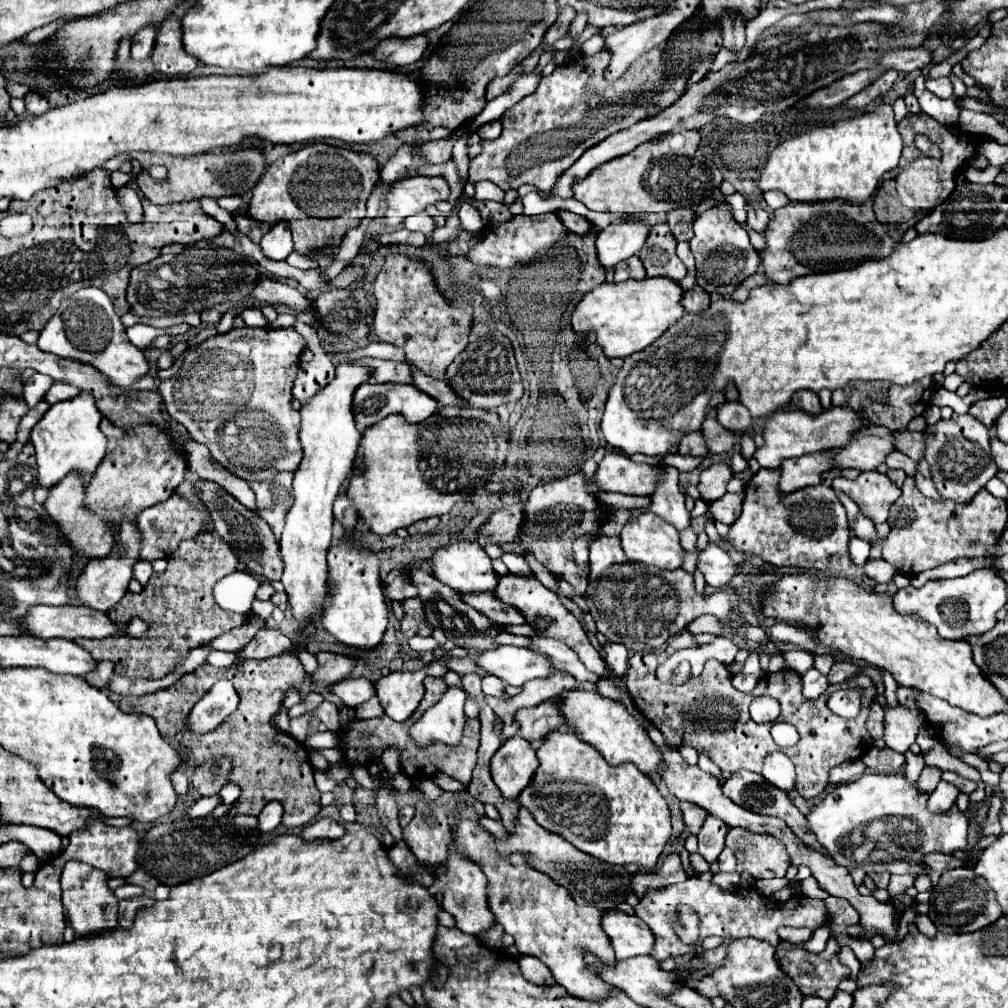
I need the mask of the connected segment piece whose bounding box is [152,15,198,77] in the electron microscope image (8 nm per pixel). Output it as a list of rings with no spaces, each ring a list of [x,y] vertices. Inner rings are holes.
[[[172,15],[168,17],[156,35],[154,51],[152,51],[152,63],[156,63],[158,71],[168,77],[180,77],[190,75],[196,69],[196,59],[184,51],[180,43],[180,17]]]

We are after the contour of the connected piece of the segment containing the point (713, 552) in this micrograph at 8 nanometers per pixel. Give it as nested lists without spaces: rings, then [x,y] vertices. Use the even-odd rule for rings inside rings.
[[[712,543],[700,553],[698,567],[702,569],[706,583],[712,589],[722,589],[724,585],[728,585],[732,581],[732,577],[744,573],[744,567],[740,563],[734,563],[732,557],[724,549],[720,549]]]

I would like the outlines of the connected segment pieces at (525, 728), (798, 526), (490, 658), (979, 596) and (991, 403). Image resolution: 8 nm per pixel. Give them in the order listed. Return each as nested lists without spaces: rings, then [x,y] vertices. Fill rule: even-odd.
[[[554,699],[550,701],[544,701],[540,703],[538,707],[530,707],[530,709],[520,709],[516,713],[516,723],[520,725],[520,735],[532,743],[532,741],[538,741],[542,739],[548,731],[554,731],[554,729],[560,729],[564,723],[562,723],[562,713],[558,707],[560,703],[554,703]]]
[[[758,469],[746,483],[742,515],[730,527],[728,541],[736,549],[756,553],[776,567],[800,567],[810,571],[836,571],[854,567],[848,557],[846,509],[824,485],[804,487],[788,495],[778,495],[780,469]]]
[[[502,645],[494,651],[480,653],[476,663],[490,675],[500,677],[506,685],[516,687],[532,679],[546,679],[554,673],[550,657],[532,649],[528,651],[528,647]]]
[[[980,569],[958,579],[930,581],[920,589],[908,585],[898,589],[892,595],[892,601],[900,615],[912,615],[934,625],[938,635],[944,639],[964,641],[970,635],[982,635],[990,631],[998,623],[996,613],[1006,605],[1006,583],[994,569]]]
[[[990,397],[990,399],[980,399],[976,403],[970,405],[970,415],[980,419],[980,423],[984,423],[988,429],[992,427],[992,419],[996,419],[996,415],[1000,415],[1000,411],[1004,411],[1006,407],[1006,397]]]

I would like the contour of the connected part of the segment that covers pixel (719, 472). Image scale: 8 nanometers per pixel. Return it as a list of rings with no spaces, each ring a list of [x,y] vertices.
[[[716,463],[716,465],[710,465],[708,469],[704,469],[700,475],[700,485],[698,485],[702,499],[706,499],[706,501],[720,499],[726,493],[726,485],[732,475],[734,475],[734,471],[726,463]]]

